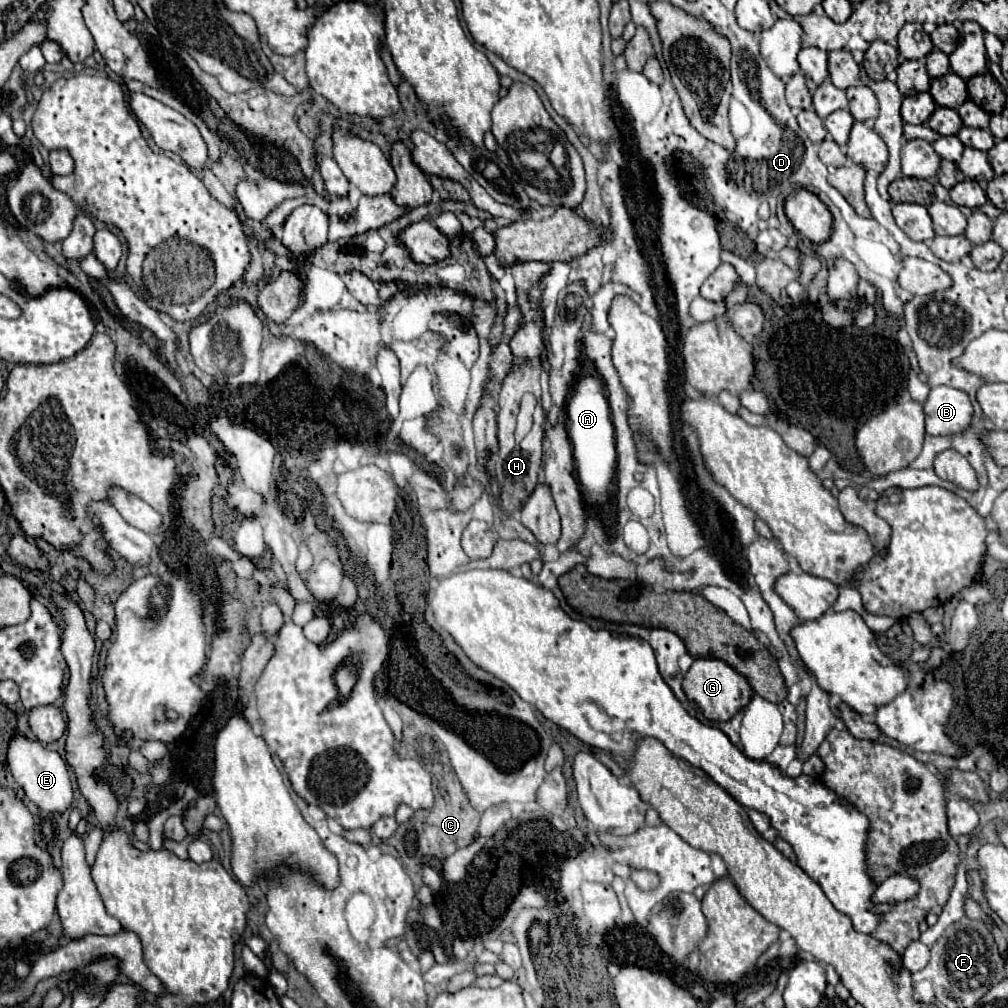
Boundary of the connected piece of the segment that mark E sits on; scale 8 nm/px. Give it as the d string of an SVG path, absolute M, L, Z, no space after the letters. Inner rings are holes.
M17 735L9 743L7 765L17 779L19 787L25 791L27 799L35 803L45 813L65 813L73 803L73 789L69 781L69 773L65 761L59 753L47 751L39 741L29 741L23 735Z

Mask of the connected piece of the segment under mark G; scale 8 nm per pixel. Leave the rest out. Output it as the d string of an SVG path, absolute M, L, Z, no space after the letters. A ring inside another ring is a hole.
M695 659L691 669L683 679L683 691L689 701L697 705L697 709L715 723L729 721L737 711L741 711L753 697L753 689L743 675L731 669L727 663L719 659Z

